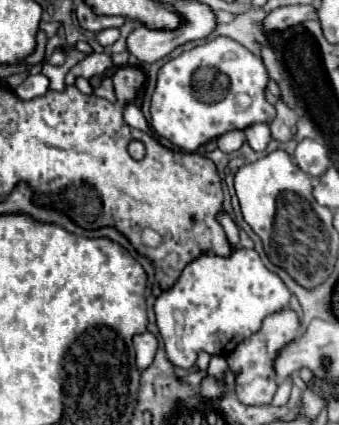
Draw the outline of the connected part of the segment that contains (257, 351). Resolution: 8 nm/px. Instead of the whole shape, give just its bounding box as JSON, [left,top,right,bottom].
[227,308,299,406]

